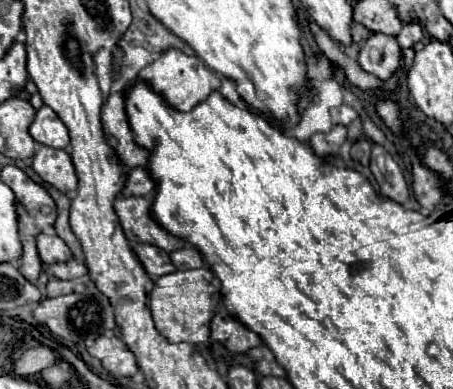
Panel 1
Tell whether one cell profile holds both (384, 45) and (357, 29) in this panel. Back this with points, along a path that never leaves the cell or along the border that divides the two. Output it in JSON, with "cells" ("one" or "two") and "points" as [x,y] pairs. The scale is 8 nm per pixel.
{"cells":"two","points":[[357,49],[360,48],[371,36],[373,36],[373,34],[376,33]]}

